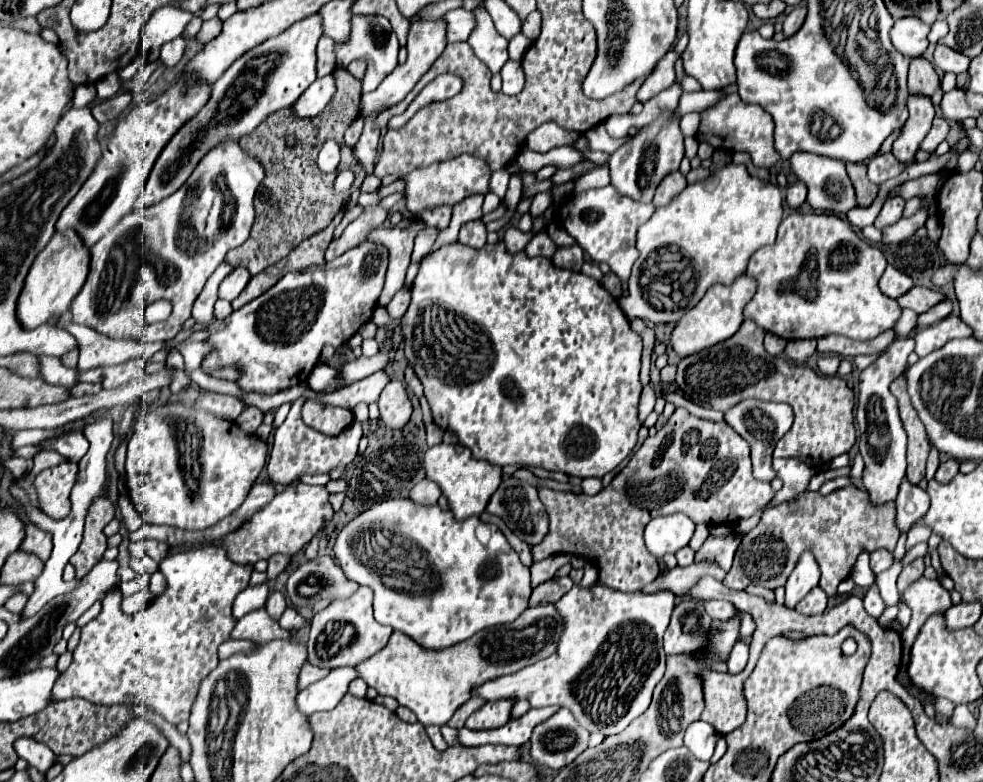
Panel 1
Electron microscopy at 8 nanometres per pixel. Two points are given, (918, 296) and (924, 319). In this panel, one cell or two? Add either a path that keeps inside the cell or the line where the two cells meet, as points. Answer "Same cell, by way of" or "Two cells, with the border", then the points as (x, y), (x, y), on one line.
Two cells, with the border (918, 314), (928, 311), (931, 307), (933, 307), (933, 305), (936, 305), (937, 303), (939, 303), (939, 301), (942, 301), (946, 298)

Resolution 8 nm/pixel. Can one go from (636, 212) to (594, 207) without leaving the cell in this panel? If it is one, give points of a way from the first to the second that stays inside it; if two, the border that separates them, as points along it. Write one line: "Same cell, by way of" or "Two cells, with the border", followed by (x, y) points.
Same cell, by way of (616, 208)

